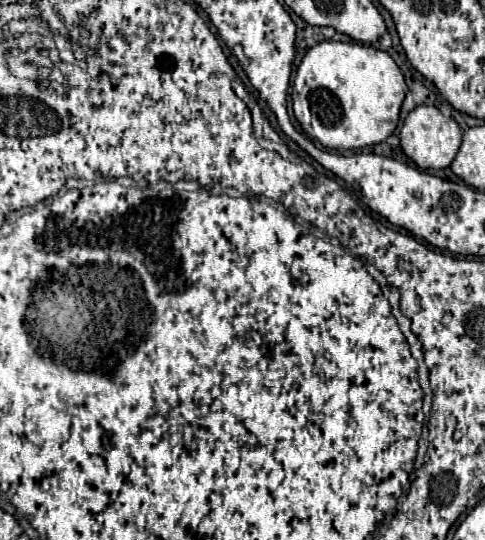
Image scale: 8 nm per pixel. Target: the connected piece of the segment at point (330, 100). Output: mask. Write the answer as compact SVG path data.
M324 40L310 48L298 66L292 86L294 116L300 122L302 130L308 134L308 138L320 142L324 148L358 150L384 142L396 130L406 90L408 86L404 82L404 76L390 54L358 42Z

